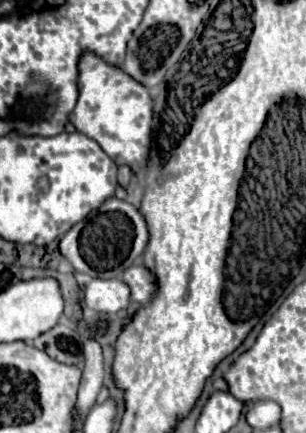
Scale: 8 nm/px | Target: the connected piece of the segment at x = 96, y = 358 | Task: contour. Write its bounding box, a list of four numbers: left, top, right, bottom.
[76,338,104,414]

